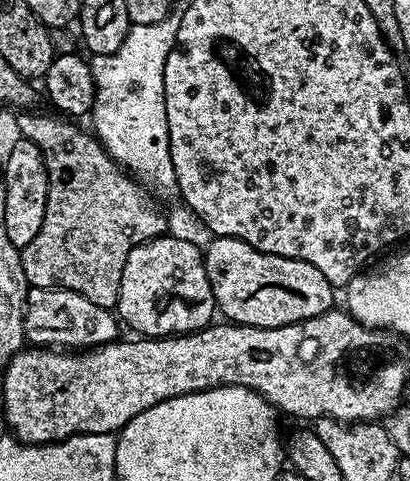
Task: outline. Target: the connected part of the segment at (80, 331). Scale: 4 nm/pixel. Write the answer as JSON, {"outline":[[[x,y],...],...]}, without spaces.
{"outline":[[[31,287],[28,290],[24,309],[24,333],[28,344],[52,349],[103,347],[120,338],[119,327],[120,320],[108,308],[93,305],[93,301],[89,301],[89,297],[81,297],[81,293],[54,287]]]}

